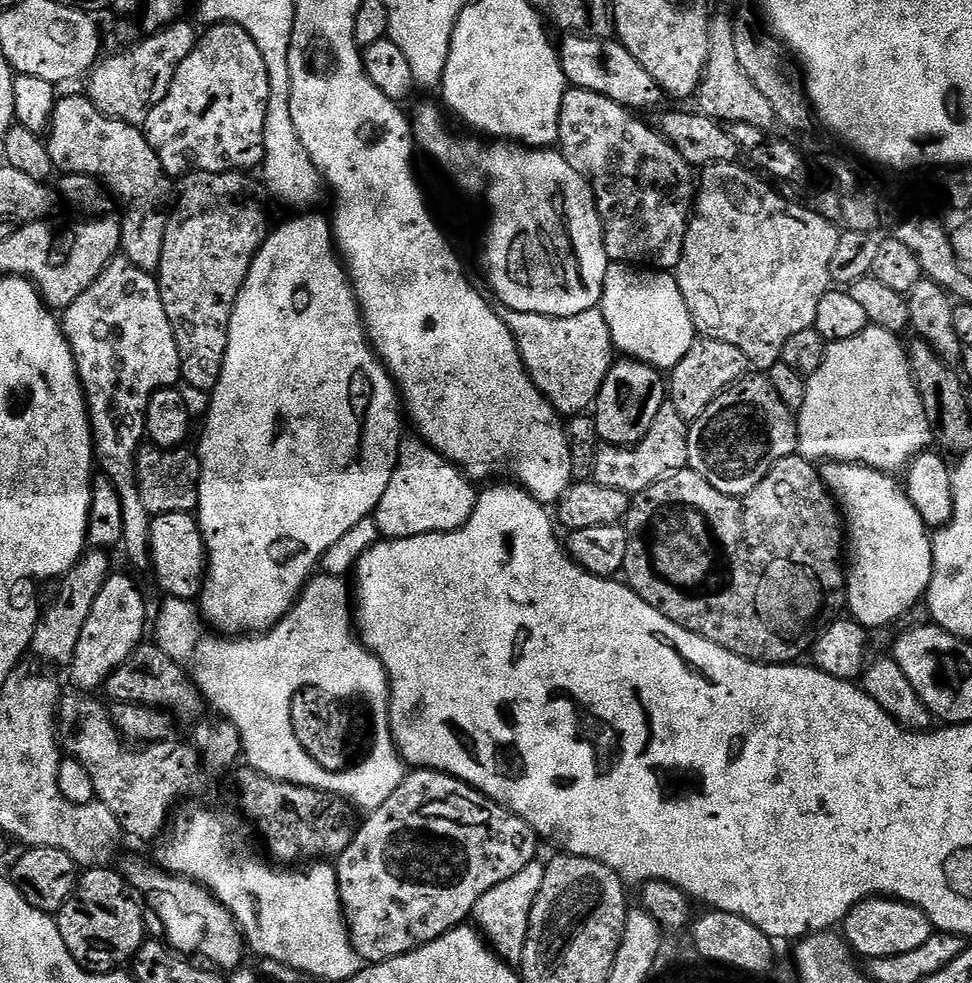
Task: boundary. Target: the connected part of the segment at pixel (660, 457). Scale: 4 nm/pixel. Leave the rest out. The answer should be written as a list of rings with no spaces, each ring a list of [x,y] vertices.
[[[665,402],[654,417],[654,426],[640,443],[631,446],[601,443],[596,449],[592,480],[602,486],[614,486],[629,494],[644,492],[654,482],[673,472],[683,472],[688,468],[688,430],[690,424],[674,410],[671,402]]]

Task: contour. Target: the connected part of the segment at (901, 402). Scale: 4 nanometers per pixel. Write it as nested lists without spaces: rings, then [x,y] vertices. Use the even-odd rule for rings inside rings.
[[[870,326],[866,330],[862,330],[862,334],[850,338],[846,342],[829,343],[827,345],[822,366],[818,366],[818,370],[813,376],[807,377],[806,402],[798,410],[798,427],[800,430],[799,455],[813,462],[865,464],[867,468],[873,468],[879,472],[900,474],[907,469],[908,464],[917,454],[925,451],[933,443],[932,427],[926,418],[926,410],[922,406],[920,392],[916,388],[916,383],[912,377],[912,367],[908,365],[908,353],[905,345],[903,343],[900,345],[900,340],[901,337],[895,332],[887,332],[881,328]]]

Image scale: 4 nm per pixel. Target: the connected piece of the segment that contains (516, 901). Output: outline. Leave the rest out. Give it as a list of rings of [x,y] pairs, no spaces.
[[[534,859],[526,866],[522,866],[522,870],[514,874],[514,878],[506,878],[506,882],[498,882],[498,886],[486,890],[486,894],[478,898],[476,909],[472,911],[471,919],[480,935],[506,964],[519,965],[522,950],[526,950],[530,910],[534,898],[538,898],[538,890],[542,890],[543,877],[544,864],[539,859]]]

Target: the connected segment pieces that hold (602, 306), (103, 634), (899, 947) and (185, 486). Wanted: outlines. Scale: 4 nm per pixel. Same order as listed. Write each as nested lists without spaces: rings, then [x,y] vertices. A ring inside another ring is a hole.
[[[609,263],[598,308],[609,327],[615,351],[651,364],[657,370],[676,368],[698,339],[686,298],[682,298],[675,275],[668,270],[645,270],[631,264]]]
[[[112,574],[99,591],[78,639],[78,646],[74,648],[70,663],[72,680],[76,683],[73,685],[85,694],[95,693],[95,688],[103,689],[114,670],[118,670],[118,666],[122,666],[122,662],[126,662],[126,658],[130,658],[130,654],[140,647],[147,624],[149,627],[150,612],[148,616],[139,586],[128,576]]]
[[[869,896],[867,900],[858,902],[842,921],[842,934],[855,955],[868,960],[910,954],[910,950],[918,950],[918,946],[922,946],[933,931],[927,914],[921,908],[886,896]]]
[[[141,447],[136,454],[136,485],[150,515],[195,513],[200,507],[200,457],[191,447]]]

